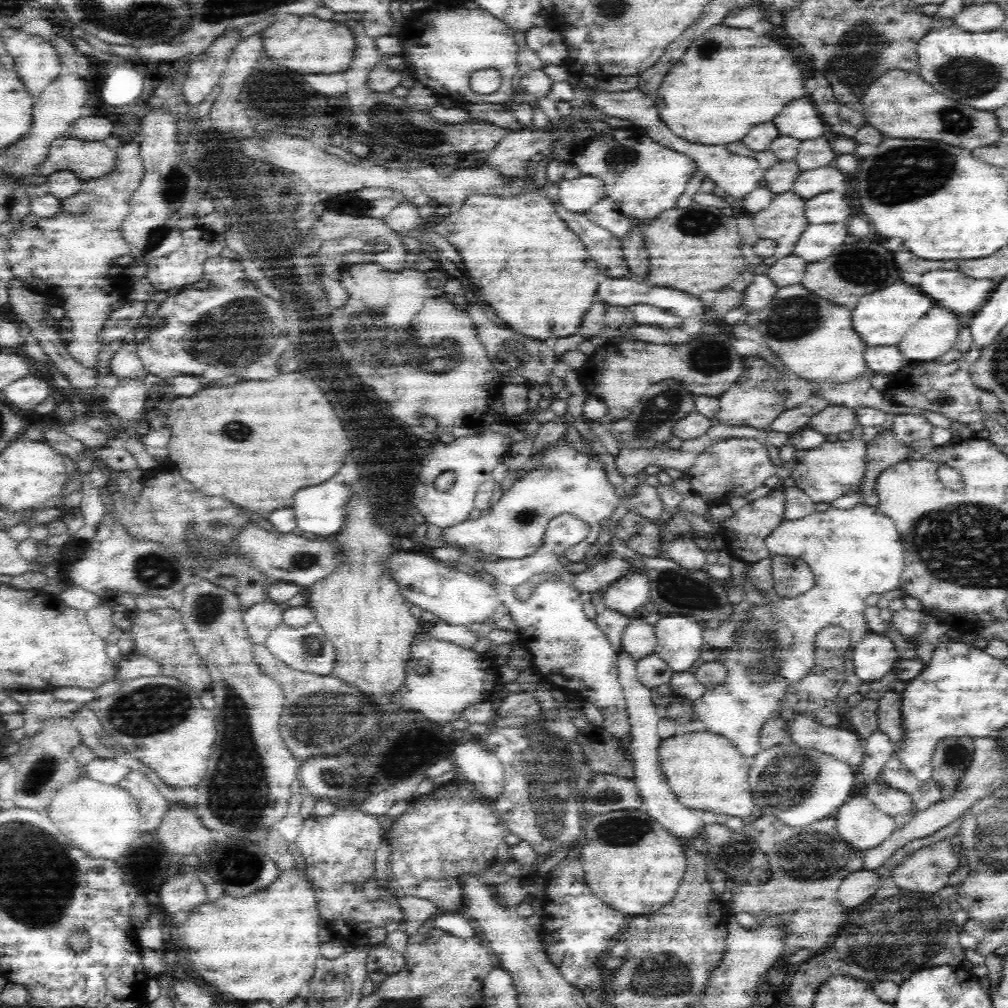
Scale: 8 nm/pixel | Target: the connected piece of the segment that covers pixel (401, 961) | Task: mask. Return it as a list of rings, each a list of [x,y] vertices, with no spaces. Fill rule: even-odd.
[[[374,946],[367,963],[367,976],[378,986],[388,976],[396,974],[405,966],[405,959],[402,953],[392,948],[380,948]]]

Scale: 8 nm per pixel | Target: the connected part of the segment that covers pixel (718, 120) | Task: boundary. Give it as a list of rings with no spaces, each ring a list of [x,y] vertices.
[[[722,24],[714,25],[706,34],[702,34],[700,38],[696,38],[696,40],[690,44],[690,48],[686,49],[686,54],[682,56],[682,60],[674,66],[674,70],[672,70],[670,74],[665,76],[666,80],[664,80],[658,90],[656,90],[658,115],[660,115],[662,122],[664,122],[676,136],[680,136],[680,138],[684,138],[684,140],[688,140],[688,142],[712,144],[714,146],[716,146],[716,144],[730,144],[730,142],[742,140],[742,138],[750,132],[752,126],[774,120],[774,118],[784,110],[786,104],[790,104],[790,102],[794,102],[794,100],[798,100],[798,98],[804,96],[804,78],[802,78],[800,70],[802,70],[802,68],[796,64],[794,56],[792,56],[786,48],[782,48],[780,44],[776,44],[774,40],[770,40],[770,38],[766,38],[766,36],[754,36],[754,34],[752,34],[750,30],[746,30],[746,28],[728,28],[728,26]]]

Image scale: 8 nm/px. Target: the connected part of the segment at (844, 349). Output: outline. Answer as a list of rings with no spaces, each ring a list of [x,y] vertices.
[[[802,284],[784,286],[776,291],[776,296],[760,312],[758,330],[768,348],[780,358],[782,366],[809,382],[848,384],[848,382],[862,377],[862,372],[866,370],[864,352],[867,346],[852,328],[852,310],[836,306],[836,304],[804,290]]]

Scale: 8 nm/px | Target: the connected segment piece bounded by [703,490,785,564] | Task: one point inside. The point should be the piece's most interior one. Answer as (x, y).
(745, 533)

